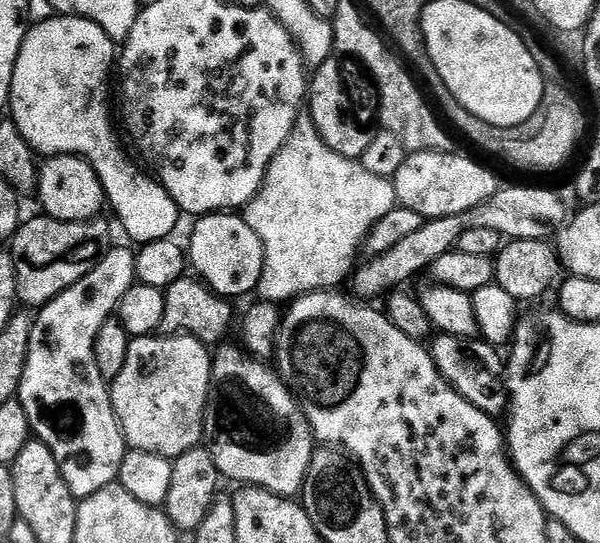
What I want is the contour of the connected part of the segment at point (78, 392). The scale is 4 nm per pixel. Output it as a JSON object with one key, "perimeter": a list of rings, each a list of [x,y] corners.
{"perimeter":[[[125,247],[106,250],[91,273],[87,273],[87,277],[46,303],[32,320],[29,352],[22,373],[19,398],[23,409],[27,409],[32,434],[45,443],[47,449],[51,449],[63,473],[63,481],[67,481],[67,489],[71,489],[74,499],[78,501],[118,482],[117,474],[127,450],[125,435],[113,411],[110,384],[99,373],[99,365],[95,365],[95,337],[99,337],[99,329],[103,329],[105,322],[116,312],[123,293],[133,287],[136,279],[137,257],[132,250],[129,252]]]}

